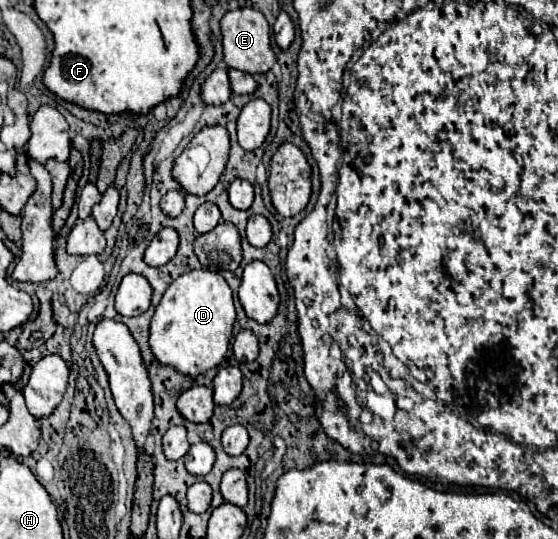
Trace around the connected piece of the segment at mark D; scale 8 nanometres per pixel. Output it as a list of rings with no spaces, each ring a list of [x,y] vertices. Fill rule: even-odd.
[[[197,269],[179,275],[169,285],[151,319],[147,343],[157,363],[173,367],[181,375],[193,377],[219,367],[229,349],[233,323],[233,295],[225,279],[219,273]]]

